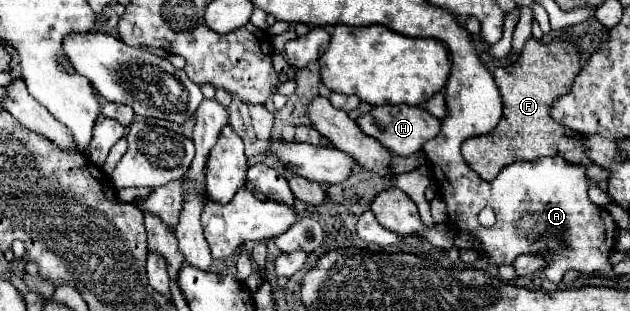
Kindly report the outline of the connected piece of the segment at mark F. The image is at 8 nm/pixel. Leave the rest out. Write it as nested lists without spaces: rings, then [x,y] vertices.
[[[531,36],[523,46],[521,56],[515,60],[515,64],[509,70],[505,68],[493,70],[497,88],[503,96],[503,116],[493,132],[485,136],[469,138],[463,144],[463,156],[467,164],[481,178],[493,180],[503,166],[515,160],[531,160],[531,158],[541,158],[541,156],[563,156],[567,162],[583,164],[587,170],[587,178],[591,182],[605,182],[609,178],[609,170],[597,166],[589,158],[585,140],[581,136],[574,136],[573,131],[559,126],[549,116],[549,106],[553,104],[557,96],[569,90],[579,70],[581,70],[581,52],[577,44],[569,40],[545,44]]]

